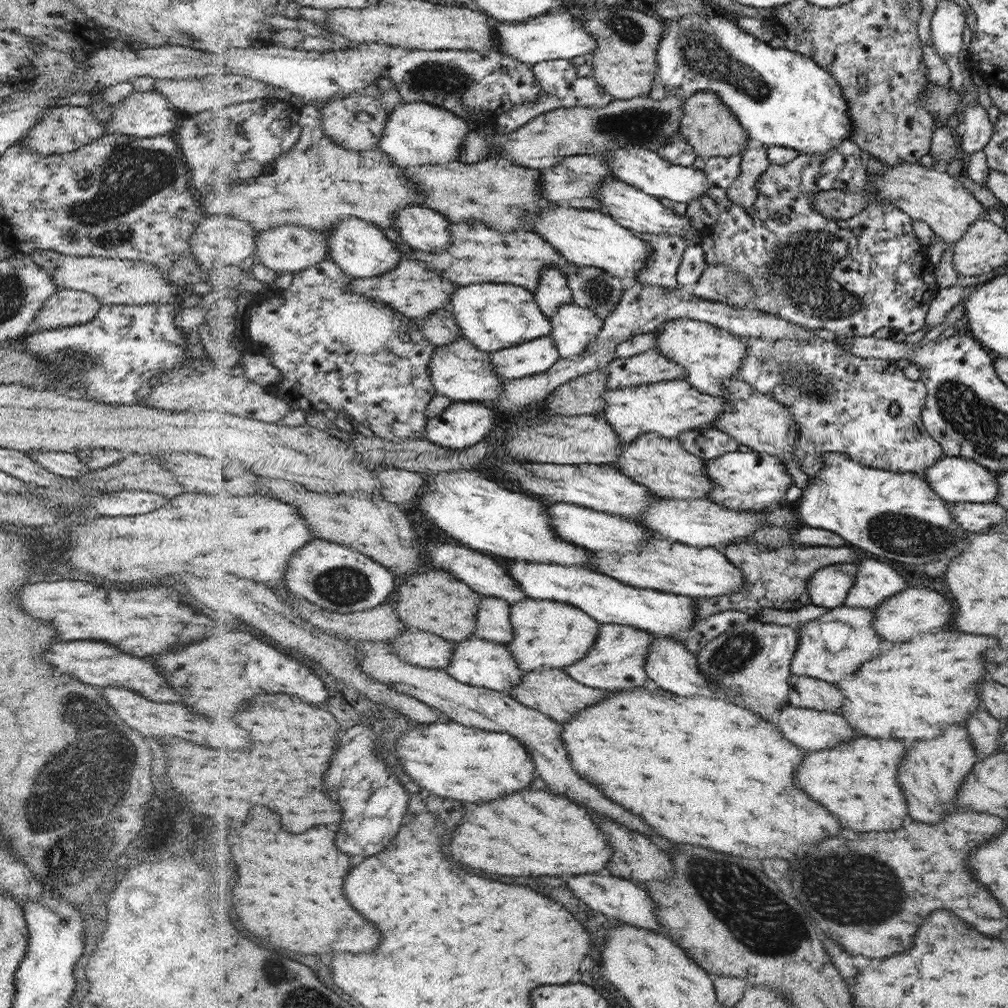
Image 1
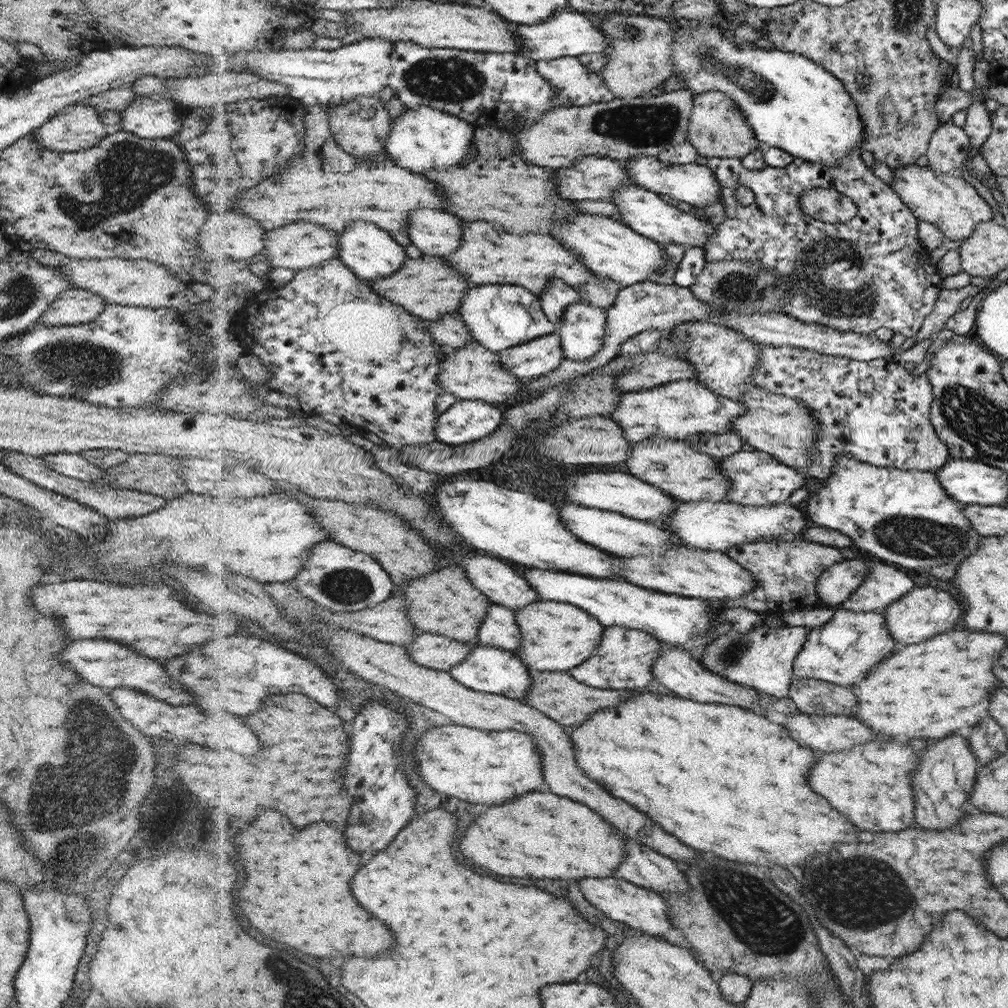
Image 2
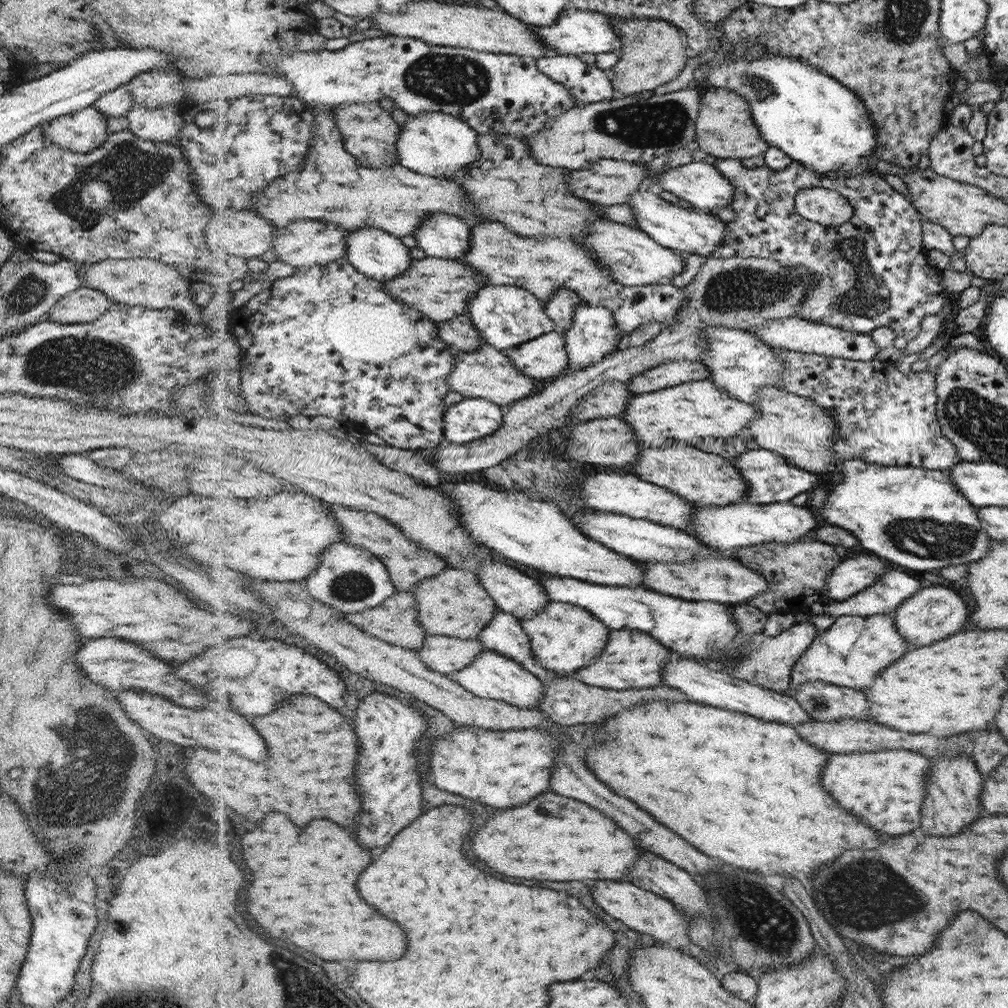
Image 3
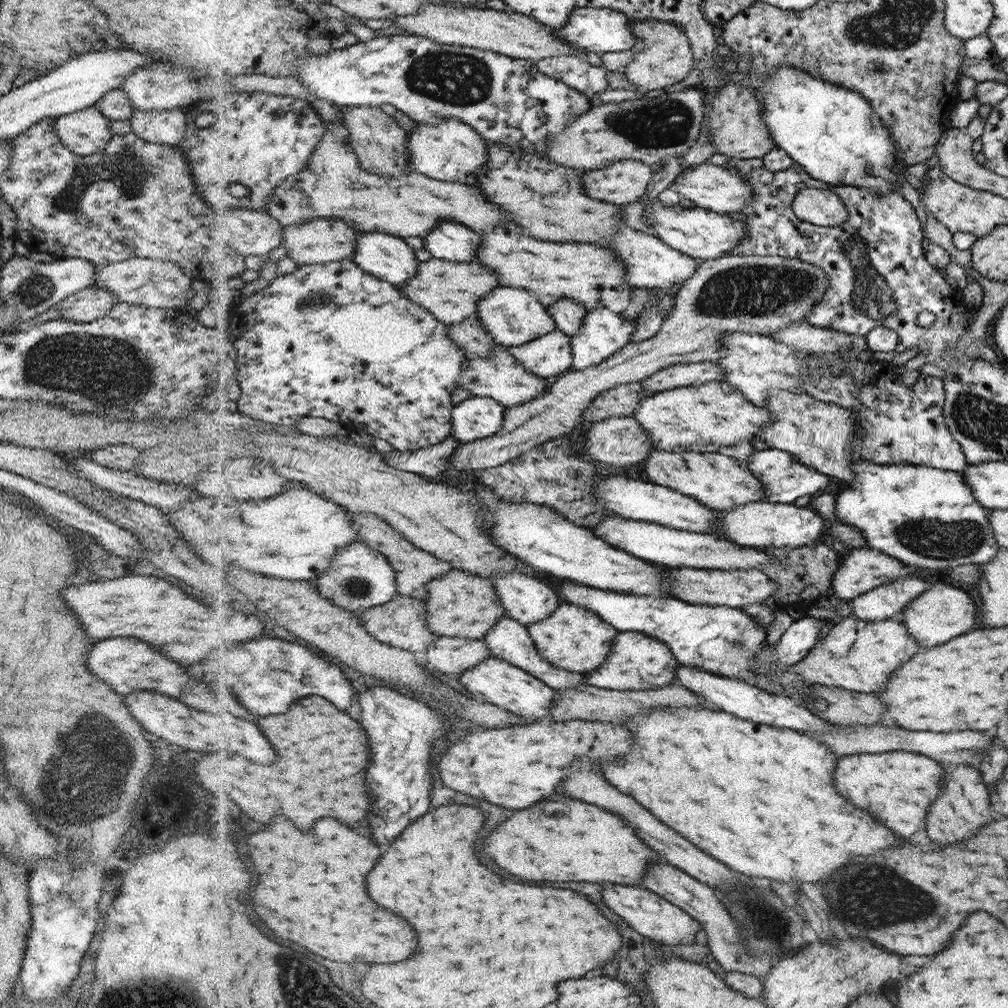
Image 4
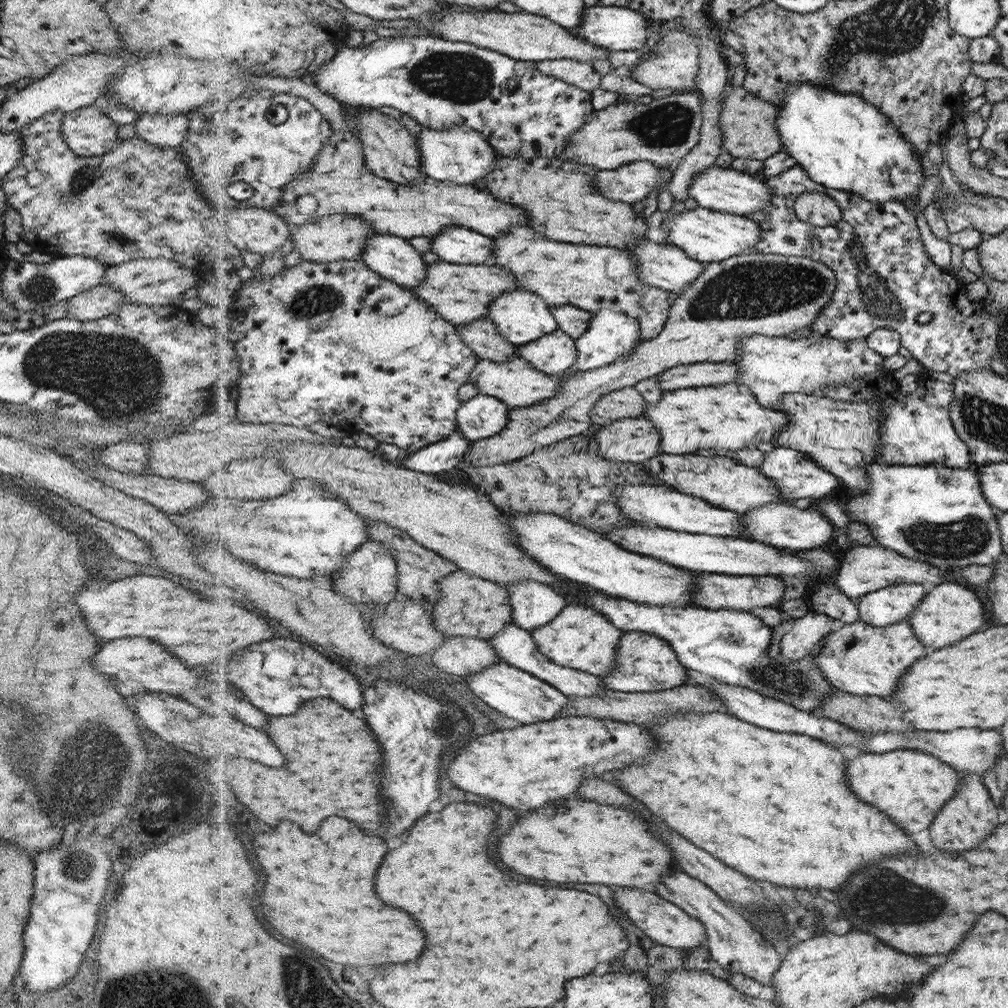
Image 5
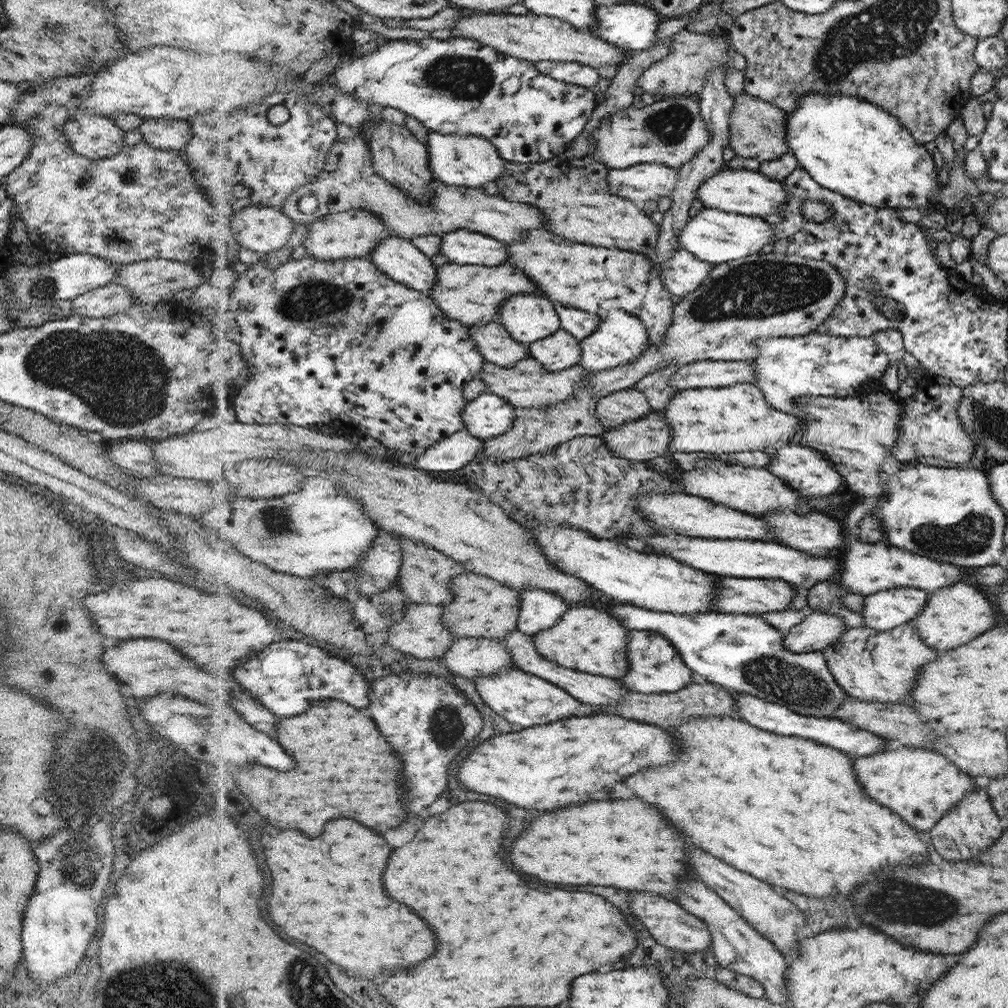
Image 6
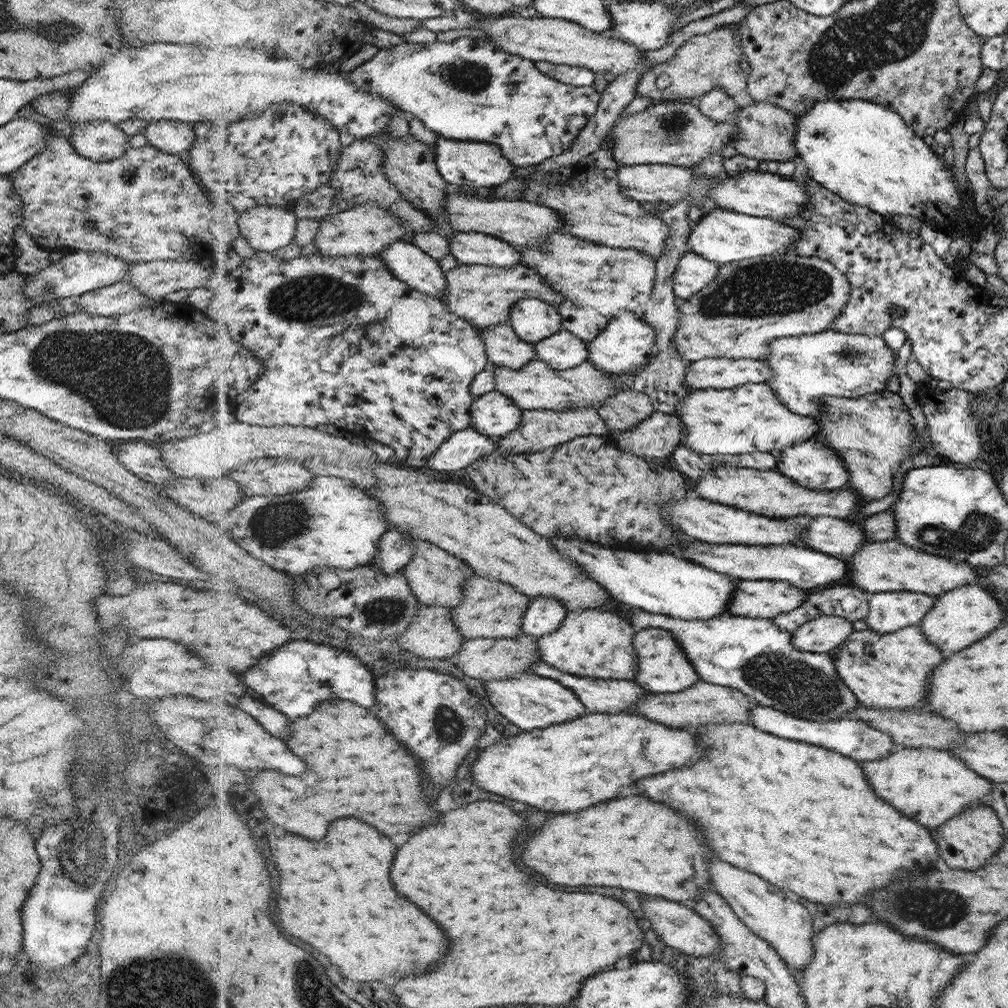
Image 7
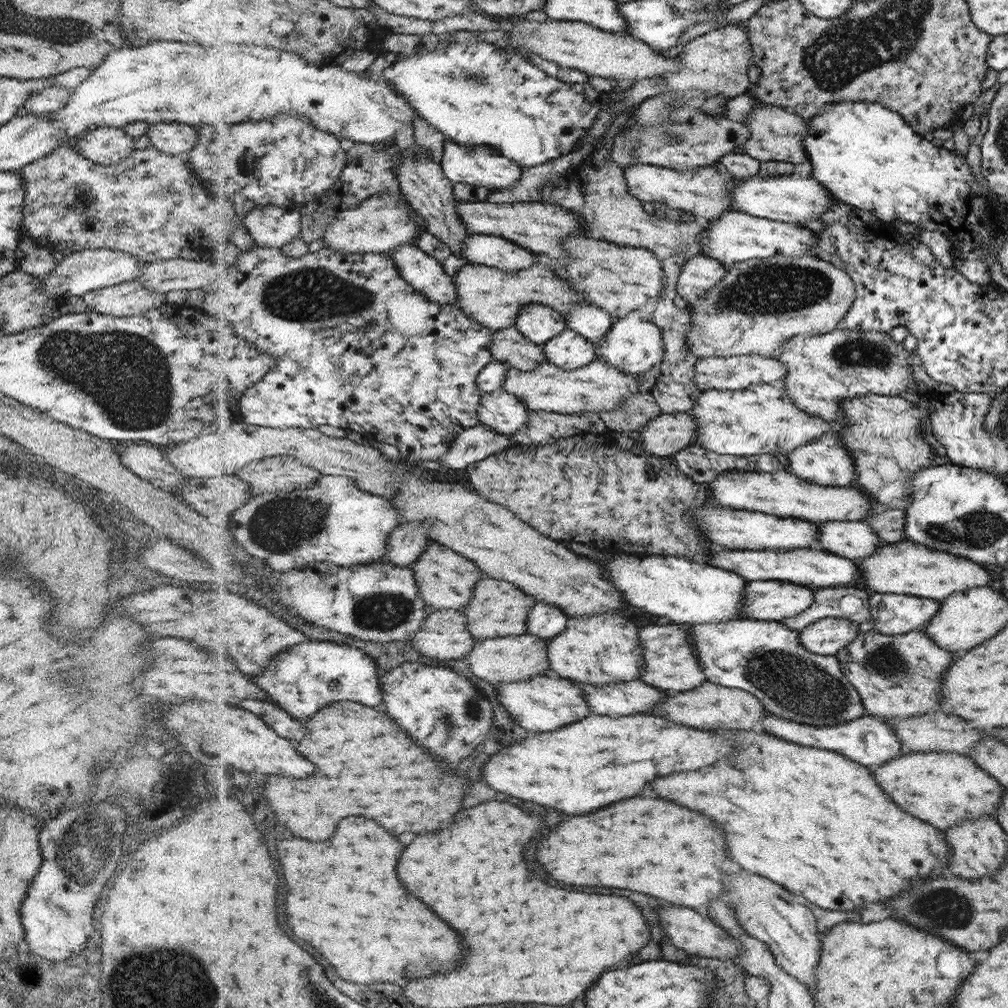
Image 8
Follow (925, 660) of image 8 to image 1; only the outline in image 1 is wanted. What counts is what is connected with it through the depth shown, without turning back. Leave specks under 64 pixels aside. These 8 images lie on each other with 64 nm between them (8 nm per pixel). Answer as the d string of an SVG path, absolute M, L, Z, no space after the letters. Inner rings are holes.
M846 605L830 608L828 613L800 625L799 648L791 662L791 672L796 676L809 676L826 682L848 680L852 674L871 660L881 650L883 641L877 635L875 628L875 614L862 608L852 608Z

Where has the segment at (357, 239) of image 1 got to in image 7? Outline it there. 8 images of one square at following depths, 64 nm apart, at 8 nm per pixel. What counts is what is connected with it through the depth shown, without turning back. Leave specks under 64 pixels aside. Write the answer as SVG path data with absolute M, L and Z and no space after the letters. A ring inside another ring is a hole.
M411 239L399 240L380 255L396 276L436 298L443 298L451 288L447 272L427 251L416 246Z

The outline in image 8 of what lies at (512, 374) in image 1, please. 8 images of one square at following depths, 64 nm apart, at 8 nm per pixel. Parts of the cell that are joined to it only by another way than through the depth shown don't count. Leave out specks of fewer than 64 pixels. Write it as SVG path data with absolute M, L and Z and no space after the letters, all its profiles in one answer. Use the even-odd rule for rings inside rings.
M570 328L541 346L547 361L564 370L579 369L599 356L596 346L588 338Z

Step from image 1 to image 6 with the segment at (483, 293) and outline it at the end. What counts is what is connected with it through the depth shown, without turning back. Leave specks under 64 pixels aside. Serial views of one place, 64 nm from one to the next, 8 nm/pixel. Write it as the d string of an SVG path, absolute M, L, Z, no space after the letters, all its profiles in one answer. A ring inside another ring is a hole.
M513 294L501 304L501 318L498 321L508 330L508 334L523 345L539 341L562 328L562 322L555 310L555 303L546 296L535 294Z

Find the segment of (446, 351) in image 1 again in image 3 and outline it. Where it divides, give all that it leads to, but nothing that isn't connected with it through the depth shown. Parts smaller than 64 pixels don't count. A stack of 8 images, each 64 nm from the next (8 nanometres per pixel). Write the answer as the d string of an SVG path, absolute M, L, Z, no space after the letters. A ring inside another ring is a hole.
M483 343L472 352L460 351L457 367L451 374L451 385L464 395L465 399L485 398L498 403L503 409L538 392L546 382L533 379L518 370L515 364L496 347Z

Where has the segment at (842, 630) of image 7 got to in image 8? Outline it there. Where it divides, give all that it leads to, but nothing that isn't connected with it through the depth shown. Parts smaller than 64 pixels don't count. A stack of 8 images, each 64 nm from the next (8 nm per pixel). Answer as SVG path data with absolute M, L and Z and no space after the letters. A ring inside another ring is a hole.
M821 618L799 631L801 645L816 654L835 655L855 640L858 625L843 618Z

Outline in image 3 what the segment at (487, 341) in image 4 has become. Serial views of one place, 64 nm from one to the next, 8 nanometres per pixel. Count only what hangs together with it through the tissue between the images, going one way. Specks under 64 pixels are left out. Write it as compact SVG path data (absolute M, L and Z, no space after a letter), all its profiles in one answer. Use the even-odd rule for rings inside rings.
M468 314L439 323L439 329L443 339L458 352L472 352L484 343Z

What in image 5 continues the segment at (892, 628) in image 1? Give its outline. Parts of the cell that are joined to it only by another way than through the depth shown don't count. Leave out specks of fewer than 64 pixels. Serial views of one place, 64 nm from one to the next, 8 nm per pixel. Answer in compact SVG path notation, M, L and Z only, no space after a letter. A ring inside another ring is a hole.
M944 582L938 584L921 600L921 604L908 618L909 626L913 628L918 638L924 638L924 646L944 648L962 640L962 636L970 636L982 628L986 628L986 608L980 598L960 583Z

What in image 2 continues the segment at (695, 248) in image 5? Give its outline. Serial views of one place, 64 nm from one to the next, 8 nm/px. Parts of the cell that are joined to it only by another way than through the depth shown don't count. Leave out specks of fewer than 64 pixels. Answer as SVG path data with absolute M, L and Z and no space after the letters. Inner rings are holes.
M636 184L623 186L611 200L615 204L622 217L616 217L631 230L647 236L656 243L662 244L687 244L689 247L699 246L704 248L707 242L715 235L714 224L708 224L708 220L700 220L696 215L679 210L677 207L660 199L654 191L647 191Z

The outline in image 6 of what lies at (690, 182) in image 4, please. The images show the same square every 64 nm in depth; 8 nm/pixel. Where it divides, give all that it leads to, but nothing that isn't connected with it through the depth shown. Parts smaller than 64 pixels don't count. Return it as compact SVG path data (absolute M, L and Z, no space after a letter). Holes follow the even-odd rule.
M723 168L712 178L705 180L696 192L696 198L703 202L704 208L725 210L729 213L752 215L753 217L778 214L787 204L789 194L777 179L758 171Z

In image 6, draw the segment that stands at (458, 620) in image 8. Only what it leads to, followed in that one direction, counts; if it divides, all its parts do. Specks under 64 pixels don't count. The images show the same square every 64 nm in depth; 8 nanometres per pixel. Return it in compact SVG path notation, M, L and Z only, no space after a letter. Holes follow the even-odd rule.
M413 601L407 608L405 618L389 628L388 644L398 648L401 652L413 655L419 659L433 659L446 656L458 637L451 628L445 625L445 606L422 604Z

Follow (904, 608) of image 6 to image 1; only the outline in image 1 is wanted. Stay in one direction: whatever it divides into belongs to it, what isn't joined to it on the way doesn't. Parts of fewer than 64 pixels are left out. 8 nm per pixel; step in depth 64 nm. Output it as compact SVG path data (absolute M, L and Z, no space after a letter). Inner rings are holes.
M876 558L859 562L855 586L847 594L844 605L874 611L887 598L891 598L910 585L892 564Z

